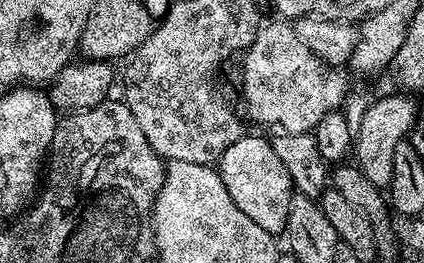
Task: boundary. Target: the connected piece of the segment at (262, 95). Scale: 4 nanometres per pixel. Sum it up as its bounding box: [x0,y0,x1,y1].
[241,28,348,134]

